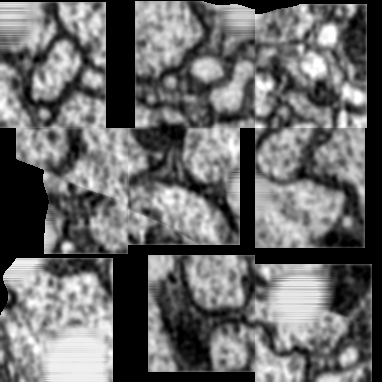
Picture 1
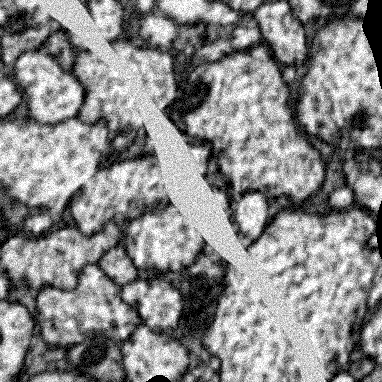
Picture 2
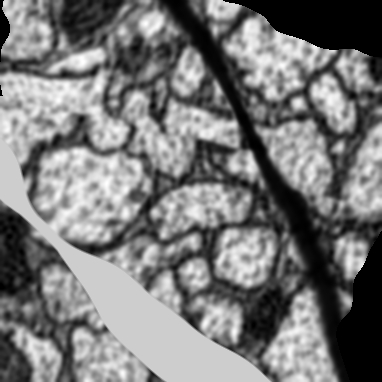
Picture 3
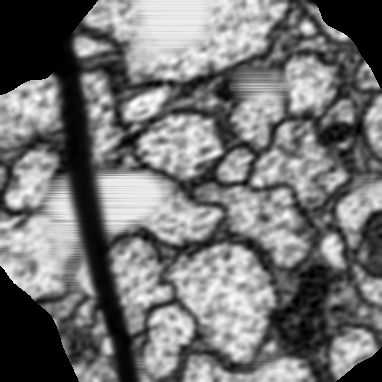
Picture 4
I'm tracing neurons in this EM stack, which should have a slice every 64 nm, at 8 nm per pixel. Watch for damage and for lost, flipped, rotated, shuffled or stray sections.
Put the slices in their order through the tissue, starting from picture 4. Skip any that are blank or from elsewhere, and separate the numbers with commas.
4, 2, 1, 3

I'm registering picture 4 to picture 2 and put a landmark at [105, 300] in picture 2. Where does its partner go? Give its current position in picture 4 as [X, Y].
[283, 155]

